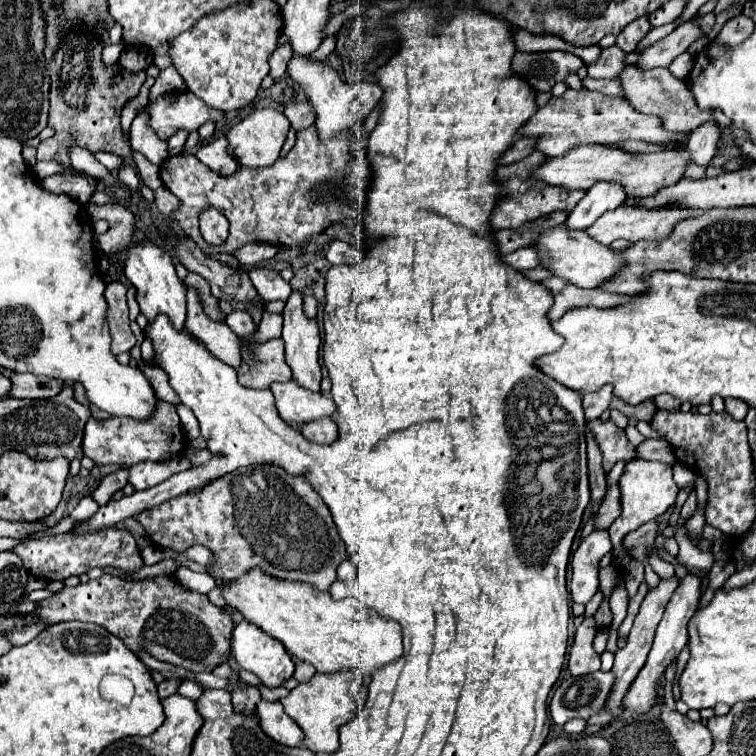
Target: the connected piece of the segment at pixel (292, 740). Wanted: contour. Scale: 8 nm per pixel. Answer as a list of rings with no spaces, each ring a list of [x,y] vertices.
[[[261,700],[257,708],[261,716],[261,728],[271,740],[283,746],[293,746],[293,748],[303,746],[303,738],[305,738],[303,730],[281,710],[279,702]]]

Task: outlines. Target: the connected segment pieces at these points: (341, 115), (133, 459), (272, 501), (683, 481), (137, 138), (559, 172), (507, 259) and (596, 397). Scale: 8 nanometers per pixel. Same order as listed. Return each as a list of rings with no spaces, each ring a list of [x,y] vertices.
[[[295,52],[289,60],[287,74],[301,90],[305,90],[309,102],[313,104],[315,118],[317,118],[315,126],[321,138],[333,138],[341,130],[355,126],[361,118],[365,118],[375,108],[375,104],[383,96],[383,88],[379,84],[371,84],[371,82],[347,84],[337,76],[337,72],[327,62],[317,62],[317,60],[311,60],[311,56],[295,54]]]
[[[159,402],[159,410],[153,418],[145,422],[131,422],[131,418],[109,418],[109,420],[95,420],[91,418],[85,426],[83,436],[83,452],[95,464],[119,464],[119,466],[133,466],[143,460],[163,462],[183,452],[185,436],[179,426],[179,416],[175,406],[167,402]]]
[[[269,464],[229,472],[197,492],[171,498],[161,506],[139,512],[135,520],[145,528],[155,546],[171,548],[175,552],[185,552],[195,544],[209,548],[213,562],[207,574],[215,580],[233,580],[247,574],[251,568],[261,568],[261,572],[273,578],[307,582],[315,590],[325,592],[335,582],[337,566],[347,558],[345,542],[341,542],[329,508],[321,502],[321,496],[309,486],[309,482],[305,482],[305,478],[289,478],[285,470]]]
[[[679,462],[673,464],[673,476],[675,476],[675,482],[677,482],[681,488],[685,488],[687,484],[695,484],[695,472],[693,472],[691,468],[679,464]]]
[[[141,112],[135,116],[135,120],[131,124],[129,144],[133,150],[145,154],[149,158],[149,162],[153,162],[157,166],[161,166],[165,162],[165,158],[169,156],[167,142],[157,138],[157,134],[151,130],[147,112]]]
[[[591,144],[591,146],[575,146],[569,150],[569,154],[563,154],[559,158],[547,158],[545,164],[541,164],[533,172],[533,178],[549,186],[565,186],[573,190],[589,190],[595,182],[607,180],[607,182],[623,184],[627,194],[645,196],[645,194],[653,194],[653,190],[661,190],[661,186],[673,186],[673,182],[677,182],[685,174],[687,164],[691,164],[687,150],[681,150],[681,152],[665,150],[657,154],[631,154],[625,150]]]
[[[521,248],[517,252],[503,256],[503,262],[509,264],[511,268],[515,266],[517,270],[529,270],[529,268],[537,266],[537,254],[533,254],[533,250],[529,250],[529,248]]]
[[[605,384],[605,386],[601,386],[595,392],[583,394],[583,412],[585,412],[585,418],[587,420],[599,418],[609,408],[609,402],[613,398],[613,392],[611,390],[613,388],[609,384]]]

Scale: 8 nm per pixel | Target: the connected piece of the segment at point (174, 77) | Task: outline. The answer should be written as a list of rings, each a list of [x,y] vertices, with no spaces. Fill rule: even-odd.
[[[167,66],[159,72],[153,88],[150,89],[149,100],[155,100],[165,92],[181,92],[181,90],[187,90],[185,80],[179,76],[179,72],[173,66]]]

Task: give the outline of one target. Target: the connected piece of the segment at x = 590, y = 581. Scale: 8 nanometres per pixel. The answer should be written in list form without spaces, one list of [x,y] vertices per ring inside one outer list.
[[[603,530],[591,532],[573,554],[571,566],[573,566],[573,578],[569,592],[575,602],[587,604],[591,596],[599,588],[599,562],[601,558],[611,552],[611,540],[609,534]]]

